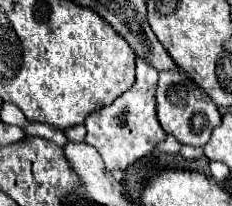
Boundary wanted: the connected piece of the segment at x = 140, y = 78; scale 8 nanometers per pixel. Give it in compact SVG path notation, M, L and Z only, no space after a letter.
M137 60L135 84L123 96L119 96L117 102L113 102L109 108L93 112L85 120L87 128L85 142L97 148L109 170L127 168L129 164L147 156L157 142L165 140L167 134L163 134L163 128L155 118L155 86L157 86L157 70L143 60Z

